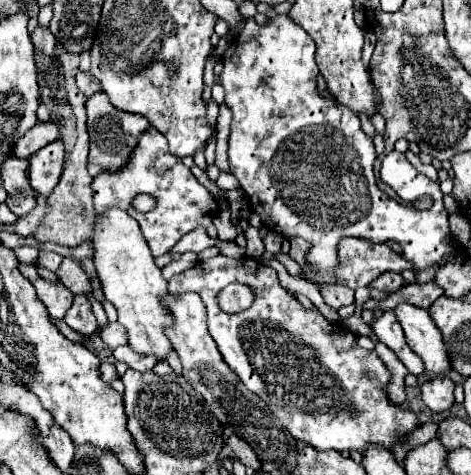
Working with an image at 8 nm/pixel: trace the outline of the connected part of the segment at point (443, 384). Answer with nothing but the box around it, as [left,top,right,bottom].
[421,377,455,413]

